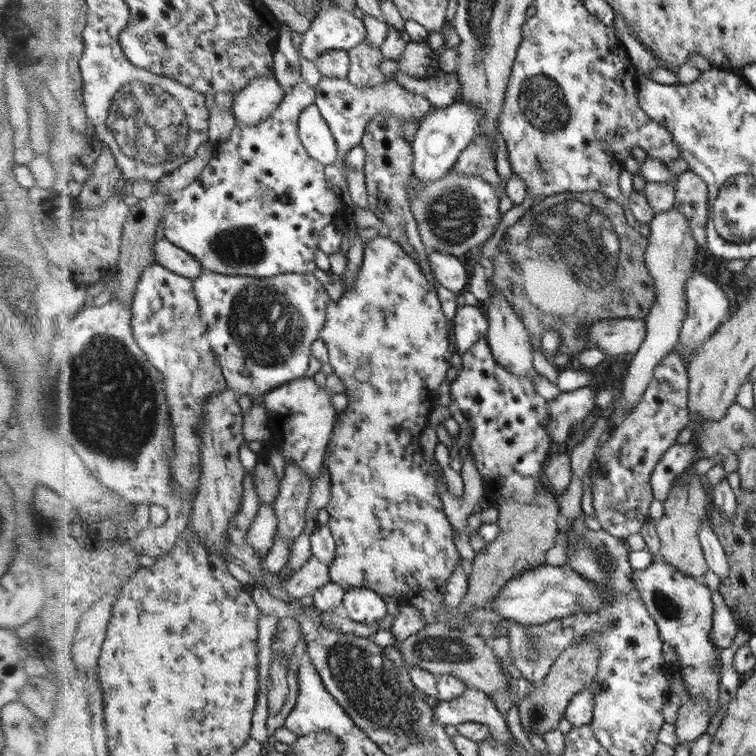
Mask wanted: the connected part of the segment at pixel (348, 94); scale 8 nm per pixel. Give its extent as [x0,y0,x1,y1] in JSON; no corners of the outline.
[314,77,436,170]

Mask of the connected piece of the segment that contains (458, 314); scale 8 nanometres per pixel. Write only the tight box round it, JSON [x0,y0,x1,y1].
[454,305,488,354]

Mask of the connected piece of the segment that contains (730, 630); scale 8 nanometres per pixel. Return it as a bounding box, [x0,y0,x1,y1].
[711,591,738,654]

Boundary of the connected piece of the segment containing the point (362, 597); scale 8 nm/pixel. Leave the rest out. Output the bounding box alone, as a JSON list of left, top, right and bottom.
[342,587,386,624]

